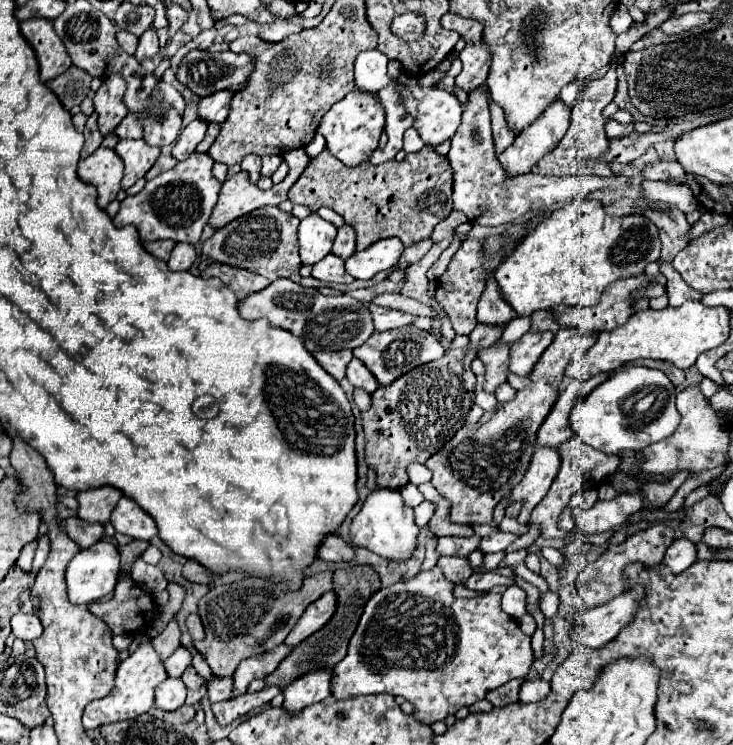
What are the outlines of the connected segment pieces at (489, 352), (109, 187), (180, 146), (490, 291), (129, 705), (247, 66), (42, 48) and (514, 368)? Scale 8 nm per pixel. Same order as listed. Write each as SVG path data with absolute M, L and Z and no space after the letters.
M493 343L487 347L479 359L485 365L485 385L483 389L487 393L493 393L501 383L507 381L507 349L509 345L503 343Z
M99 147L93 155L79 161L77 175L83 183L95 185L97 205L105 209L121 189L123 161L119 161L119 155L113 153L113 149Z
M201 119L191 121L191 123L181 131L181 135L179 135L179 139L177 139L177 143L175 143L171 155L173 155L177 161L187 159L187 157L195 151L197 143L205 137L205 131L207 131L205 121L201 121Z
M491 273L491 277L487 281L487 289L483 291L479 305L477 305L477 323L505 327L515 317L517 317L517 313L513 313L513 309L503 301L499 287L497 287L493 273Z
M141 643L137 647L137 651L133 651L125 661L119 663L117 667L117 675L115 675L115 685L111 689L111 693L105 699L93 701L85 707L83 713L83 727L85 729L97 729L105 723L115 723L115 721L127 721L133 719L137 715L147 713L153 707L153 693L155 687L167 679L165 667L161 663L161 659L157 657L155 649L151 647L151 643Z
M191 51L187 53L187 57L183 59L179 71L177 71L177 79L189 89L193 91L197 97L207 97L211 93L217 93L221 89L231 89L233 93L237 93L239 89L243 89L243 85L249 81L253 69L253 61L251 55L247 53L233 53L233 51L223 51L223 53L207 53L207 51Z
M27 19L19 25L19 31L35 51L39 63L39 79L49 81L67 71L67 67L71 67L71 59L65 51L65 45L55 35L51 21Z
M529 331L519 341L511 345L509 353L509 371L517 373L521 377L527 377L541 357L541 353L551 345L553 341L551 331Z

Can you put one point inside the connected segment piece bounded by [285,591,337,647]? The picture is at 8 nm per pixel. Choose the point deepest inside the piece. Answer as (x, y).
(317, 614)

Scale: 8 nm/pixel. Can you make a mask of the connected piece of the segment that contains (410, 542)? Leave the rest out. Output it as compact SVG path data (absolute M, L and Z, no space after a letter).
M379 487L377 491L369 493L361 513L351 523L351 541L357 547L365 547L379 557L391 561L407 561L417 549L417 535L419 527L415 525L413 509L403 503L399 491L391 491L385 487Z

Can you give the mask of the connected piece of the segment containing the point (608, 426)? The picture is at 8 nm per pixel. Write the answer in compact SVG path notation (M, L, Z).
M621 367L607 381L597 385L583 401L577 401L569 423L573 431L601 453L617 455L621 451L639 451L651 443L669 437L681 421L675 407L675 387L659 369Z

